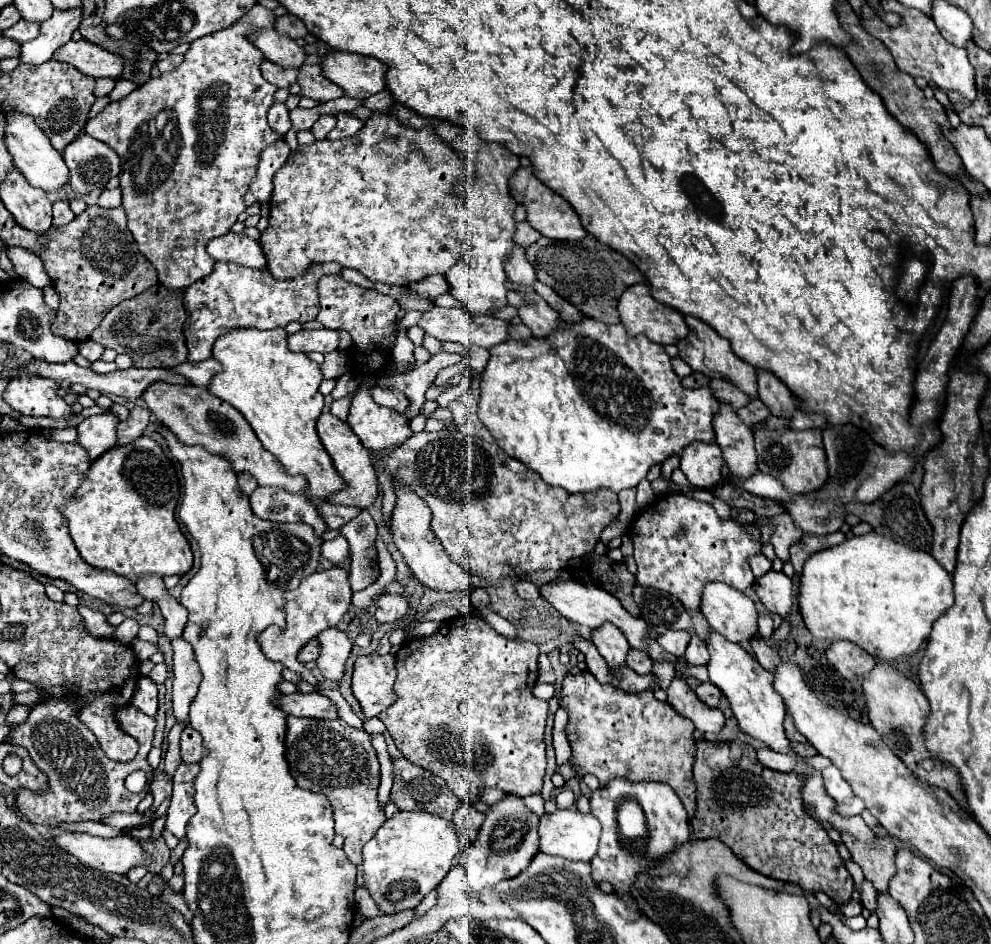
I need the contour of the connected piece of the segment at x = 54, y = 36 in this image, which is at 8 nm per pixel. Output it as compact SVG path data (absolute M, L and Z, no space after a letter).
M54 10L52 18L40 24L40 36L20 46L18 60L22 64L40 66L48 62L54 52L72 38L72 32L78 28L82 18L82 10L78 12L58 12Z

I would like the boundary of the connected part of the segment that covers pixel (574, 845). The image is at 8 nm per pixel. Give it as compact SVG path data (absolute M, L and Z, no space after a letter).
M556 810L554 814L544 814L540 818L540 852L562 856L566 860L590 862L598 850L600 832L602 826L592 812L582 814L580 810Z

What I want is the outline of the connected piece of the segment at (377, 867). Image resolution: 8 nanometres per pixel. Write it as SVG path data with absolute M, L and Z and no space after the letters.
M398 810L364 846L364 888L384 914L416 908L424 894L436 888L452 868L452 858L460 850L458 844L458 834L452 822L430 812Z

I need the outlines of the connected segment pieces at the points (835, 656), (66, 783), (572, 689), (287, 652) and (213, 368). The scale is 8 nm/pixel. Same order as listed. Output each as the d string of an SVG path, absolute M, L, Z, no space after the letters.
M850 642L830 644L826 650L826 658L846 680L862 678L876 664L868 652L862 652L862 648L858 648L856 644L850 644Z
M50 698L32 708L26 724L16 726L6 742L14 742L24 746L34 764L48 774L50 784L42 794L32 794L28 790L18 790L18 808L22 816L30 822L54 826L56 822L82 822L82 820L100 820L112 812L136 812L138 802L148 794L142 790L140 794L132 794L124 788L124 778L134 770L144 770L152 778L152 768L148 764L148 752L152 748L154 718L142 714L134 706L124 706L118 710L120 728L138 740L140 750L130 762L114 762L108 760L94 734L76 718L76 702L68 698Z
M590 672L582 674L566 674L562 692L560 692L560 704L562 708L568 710L568 726L566 726L566 736L572 746L572 758L576 764L576 770L580 776L584 774L594 774L600 780L600 786L604 788L610 780L614 778L624 778L628 782L662 782L668 784L678 798L682 800L688 816L692 818L696 812L696 788L692 780L692 764L694 764L694 724L690 720L682 718L678 712L668 702L660 702L654 698L650 690L638 692L638 694L628 694L622 692L620 688L612 684L598 684Z
M332 566L328 570L310 574L308 578L304 578L300 582L300 586L296 590L286 592L286 630L280 632L280 628L270 626L268 630L264 630L258 636L258 642L260 642L262 652L270 660L282 662L286 668L298 672L306 682L318 686L318 682L312 676L312 672L308 668L304 668L304 664L298 660L298 652L310 640L314 640L320 632L336 626L340 622L340 618L350 608L350 598L352 598L352 588L350 588L350 582L348 582L348 570L338 568L338 566Z
M208 358L204 362L196 362L196 364L190 364L190 362L178 364L178 366L170 368L170 372L184 376L194 386L208 386L210 376L214 376L214 372L220 372L220 364L214 358Z

